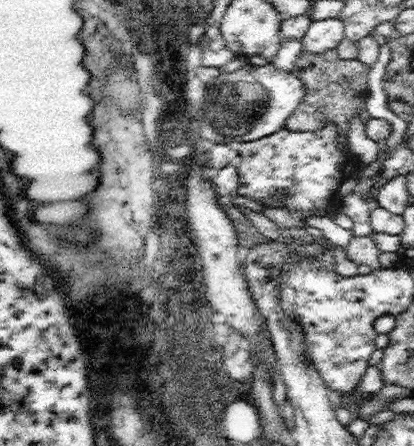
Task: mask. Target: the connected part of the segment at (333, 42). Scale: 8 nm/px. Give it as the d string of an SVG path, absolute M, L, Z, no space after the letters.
M325 19L325 21L311 21L309 29L301 37L301 47L307 53L325 53L329 49L335 49L341 39L345 39L345 25L337 19Z

